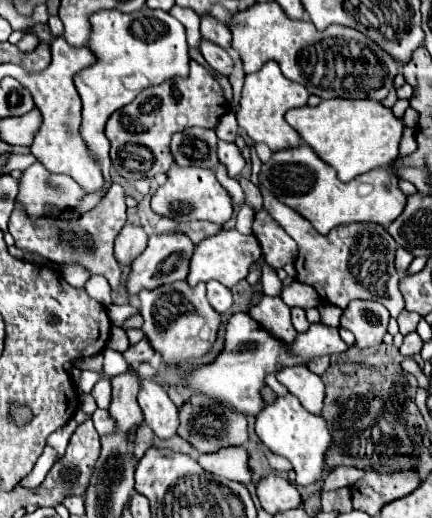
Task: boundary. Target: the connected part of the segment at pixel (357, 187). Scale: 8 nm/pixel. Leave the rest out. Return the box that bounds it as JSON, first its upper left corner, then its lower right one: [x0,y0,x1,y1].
[258,146,406,234]

